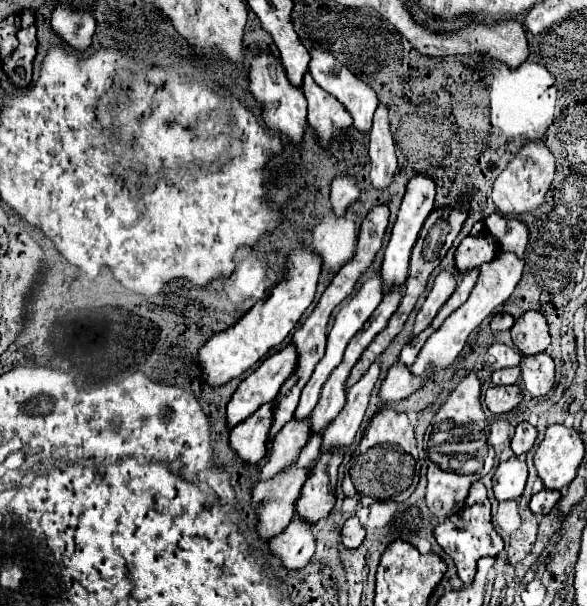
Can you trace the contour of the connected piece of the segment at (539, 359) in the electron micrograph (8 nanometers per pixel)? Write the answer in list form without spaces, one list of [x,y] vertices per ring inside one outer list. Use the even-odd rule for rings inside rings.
[[[538,353],[534,357],[524,357],[520,361],[524,389],[532,397],[544,397],[554,385],[554,361],[548,353]]]

